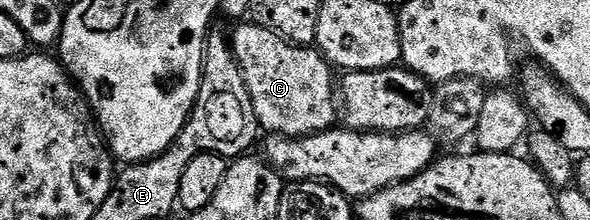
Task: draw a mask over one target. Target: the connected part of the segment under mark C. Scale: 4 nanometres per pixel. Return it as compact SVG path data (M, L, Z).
M253 22L237 26L234 36L232 32L229 37L230 47L244 74L259 129L266 134L293 138L327 132L335 127L337 120L334 119L340 116L336 103L336 72L317 47L295 44L271 28Z

